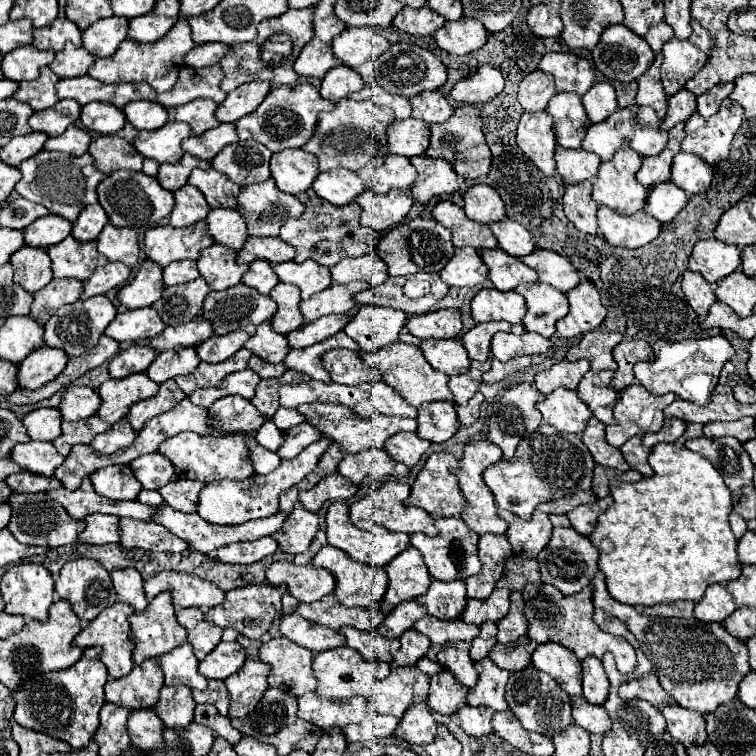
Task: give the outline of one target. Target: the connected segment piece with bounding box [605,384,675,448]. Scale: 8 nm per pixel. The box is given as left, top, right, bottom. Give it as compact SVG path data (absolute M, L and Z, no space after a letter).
M641 384L627 386L615 404L617 424L607 426L607 442L619 448L633 436L643 436L647 432L659 432L663 428L663 410L675 400L675 394L655 396L647 392Z

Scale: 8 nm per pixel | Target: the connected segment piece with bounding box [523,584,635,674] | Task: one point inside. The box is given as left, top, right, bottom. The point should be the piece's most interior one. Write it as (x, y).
(552, 617)

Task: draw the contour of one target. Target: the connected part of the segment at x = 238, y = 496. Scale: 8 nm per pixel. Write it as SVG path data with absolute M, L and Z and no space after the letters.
M321 434L321 438L313 444L309 444L299 456L291 458L291 460L283 460L279 468L275 468L271 474L255 474L247 480L241 482L231 482L231 480L219 480L215 484L207 484L203 488L203 492L199 494L199 508L197 514L211 522L211 524L221 524L221 526L235 526L235 524L243 524L251 518L265 518L271 516L275 512L279 512L279 496L289 490L291 486L299 484L309 472L313 472L313 468L317 466L321 454L327 450L327 446L333 440L325 434Z

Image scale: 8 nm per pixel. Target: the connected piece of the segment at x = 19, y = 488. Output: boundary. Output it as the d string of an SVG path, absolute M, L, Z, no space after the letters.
M27 470L9 476L7 486L13 492L49 492L49 490L57 490L63 484L57 478L47 478L47 476L39 476L39 474L31 474Z

